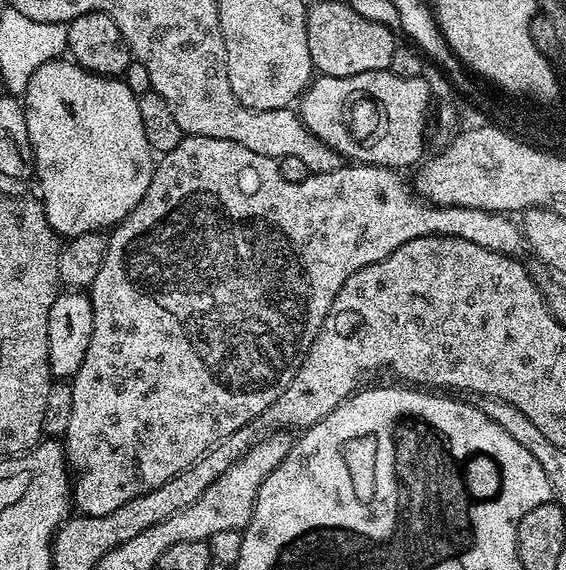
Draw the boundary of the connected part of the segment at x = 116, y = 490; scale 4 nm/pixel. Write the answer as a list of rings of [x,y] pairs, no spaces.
[[[185,135],[174,150],[159,157],[142,202],[138,202],[132,213],[115,225],[107,237],[104,261],[90,287],[94,314],[90,346],[86,350],[86,358],[82,358],[82,366],[70,380],[74,410],[70,410],[66,455],[68,467],[74,473],[74,504],[80,507],[77,509],[83,515],[105,516],[150,490],[158,490],[162,482],[170,482],[170,478],[206,455],[213,446],[222,442],[222,438],[255,422],[276,401],[278,394],[290,386],[294,374],[298,374],[298,366],[310,350],[322,322],[326,322],[326,314],[330,314],[330,306],[350,274],[374,262],[382,262],[382,258],[394,254],[398,246],[423,236],[462,238],[503,256],[516,256],[519,248],[525,247],[521,225],[517,221],[515,224],[511,215],[492,212],[488,208],[434,204],[417,195],[413,185],[408,180],[404,181],[403,171],[384,168],[381,164],[356,162],[351,166],[353,168],[341,166],[330,174],[310,174],[302,182],[286,182],[279,163],[266,154],[254,154],[254,150],[246,150],[246,146],[238,146],[238,142],[222,138],[189,135]]]

